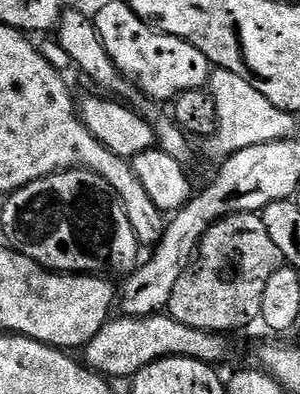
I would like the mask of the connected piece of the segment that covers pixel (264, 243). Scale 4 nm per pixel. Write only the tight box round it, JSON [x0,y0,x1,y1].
[168,213,282,334]

